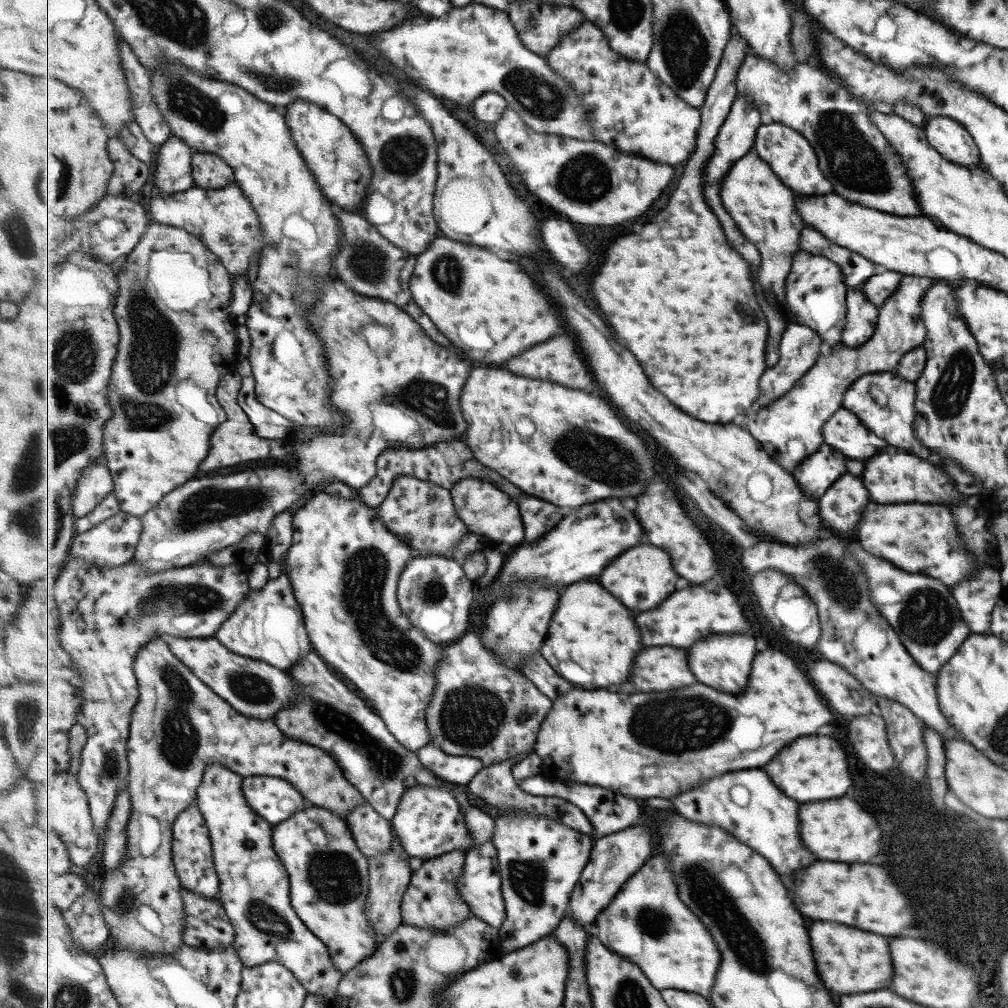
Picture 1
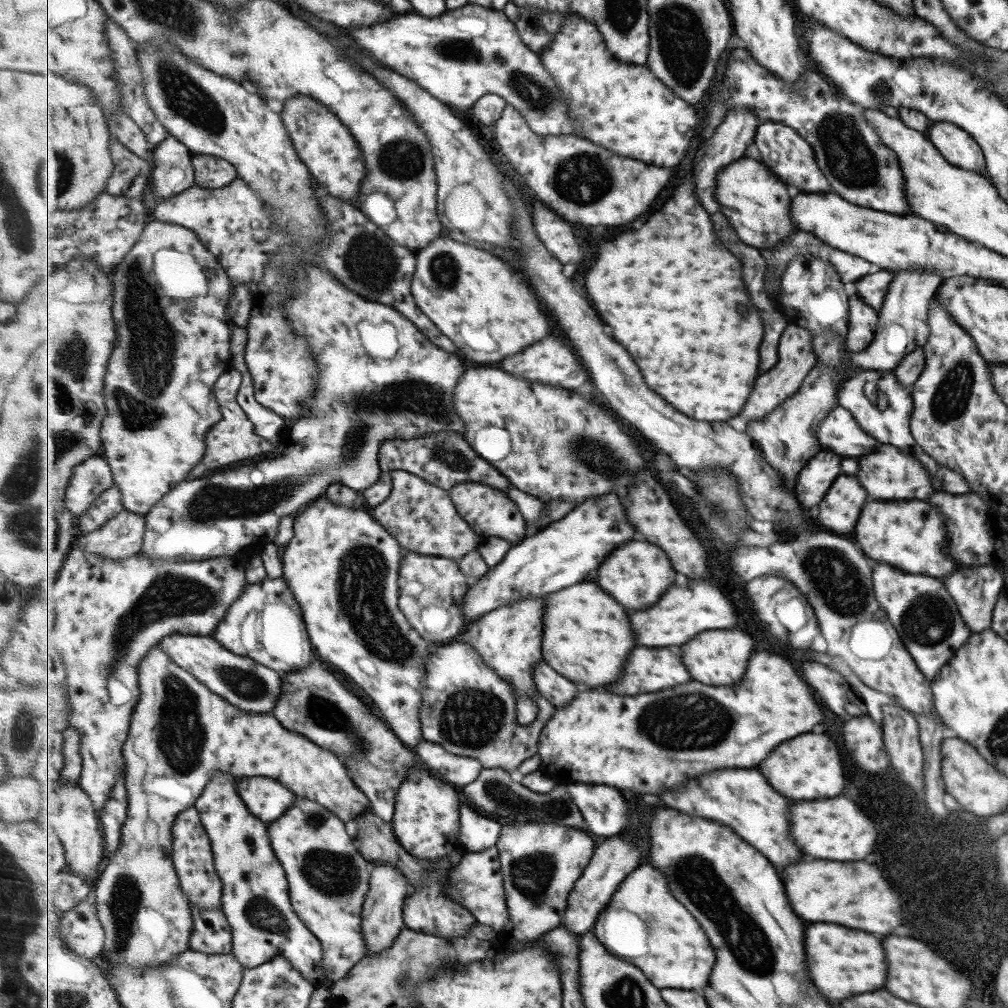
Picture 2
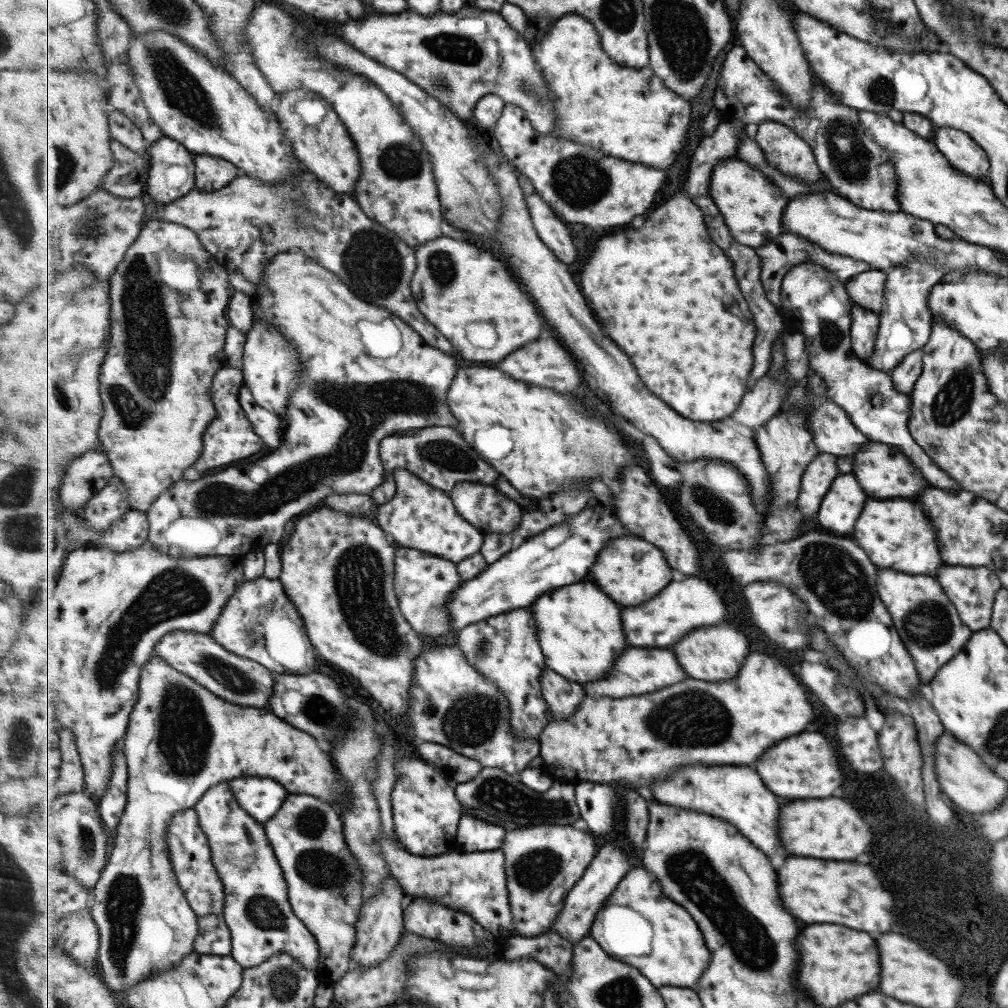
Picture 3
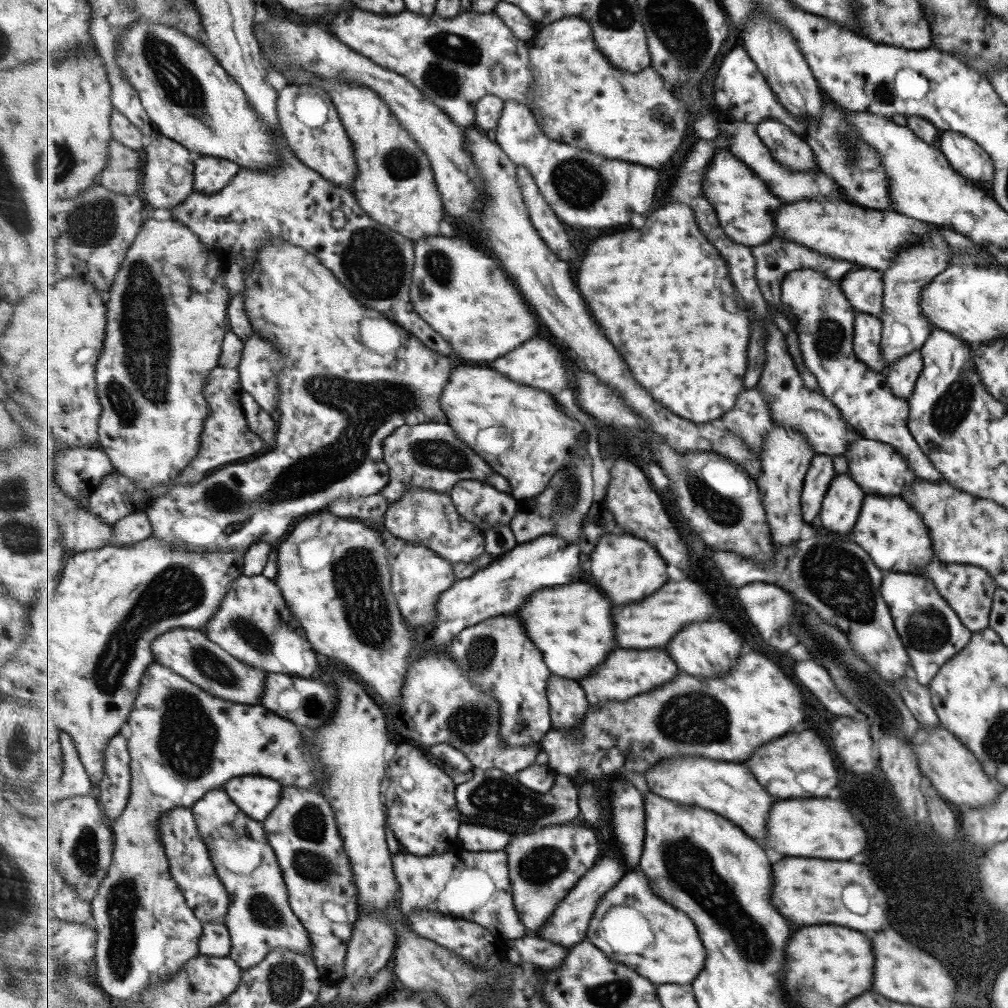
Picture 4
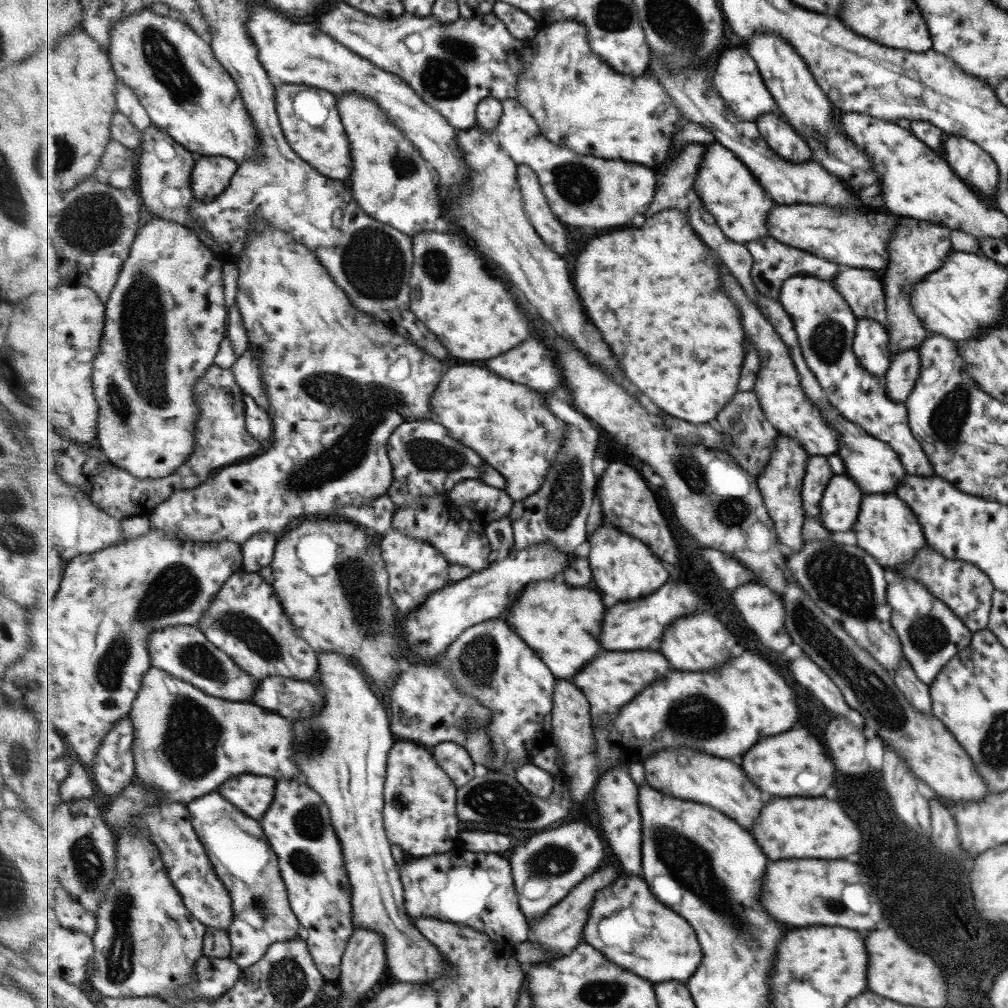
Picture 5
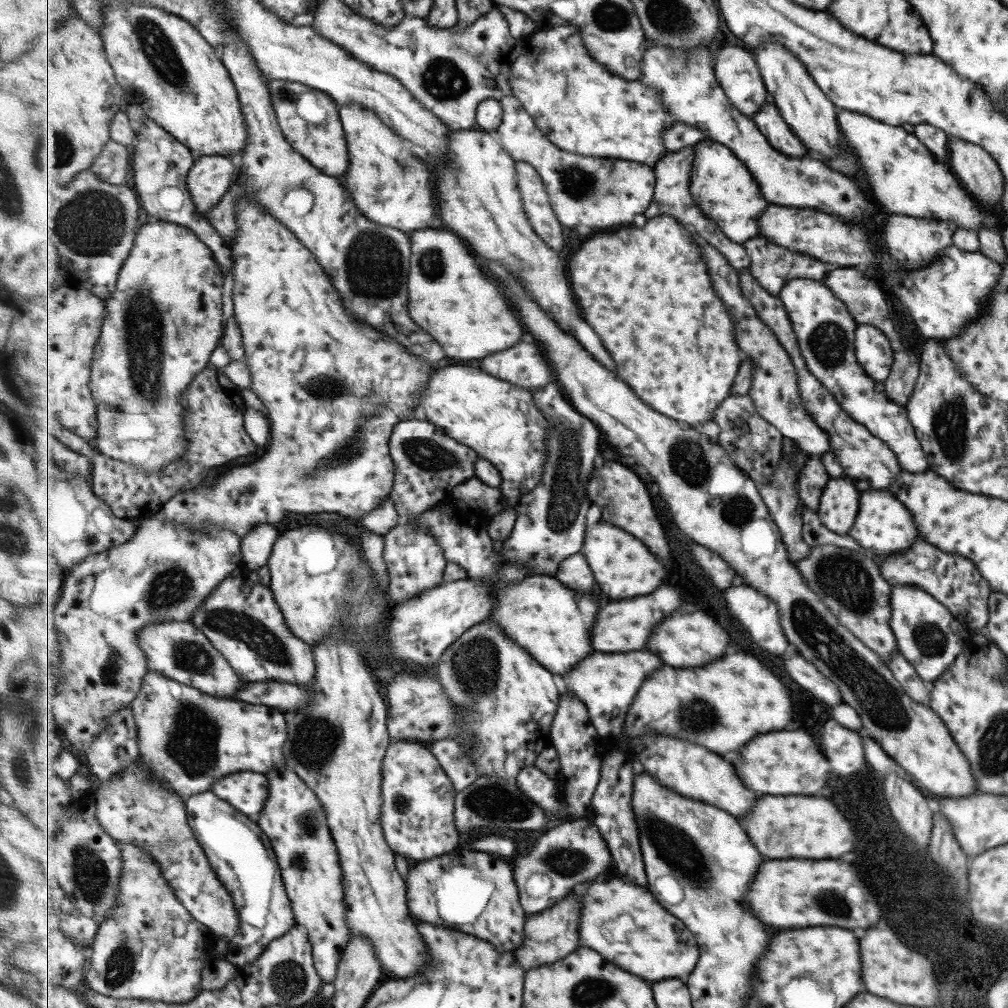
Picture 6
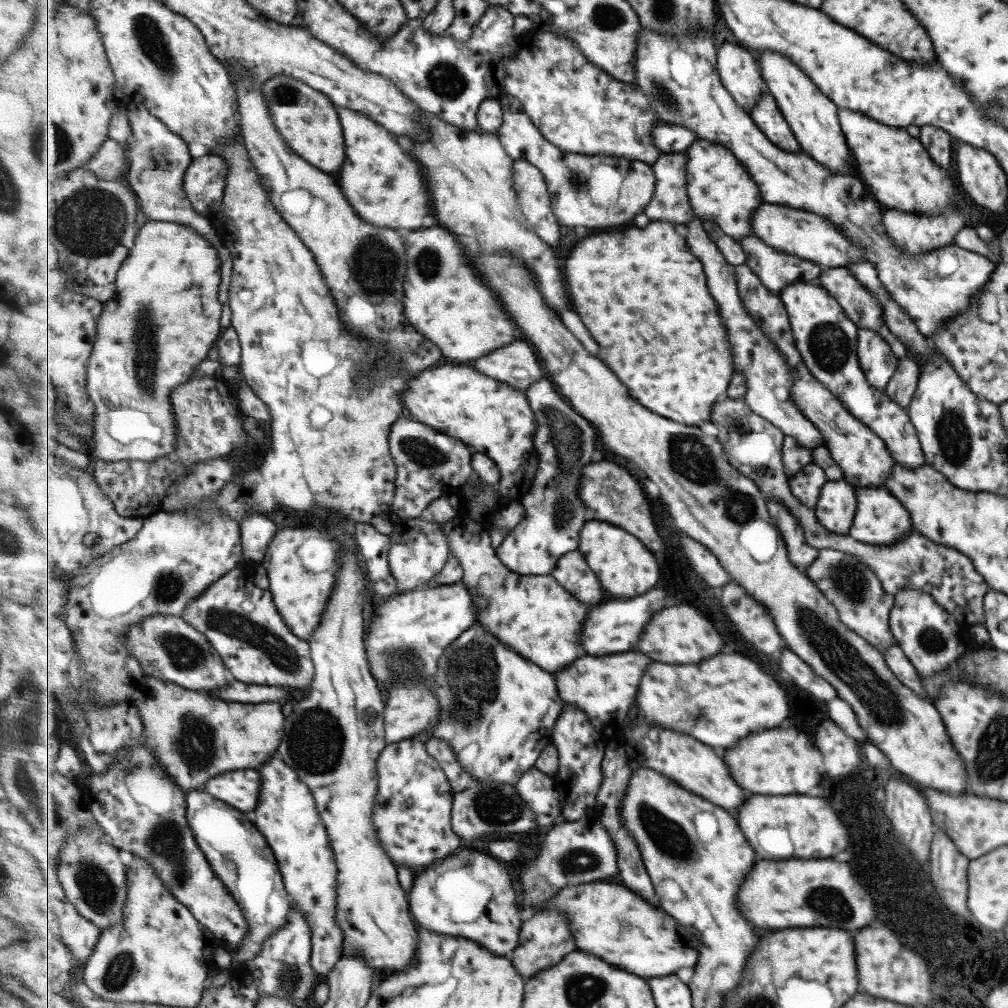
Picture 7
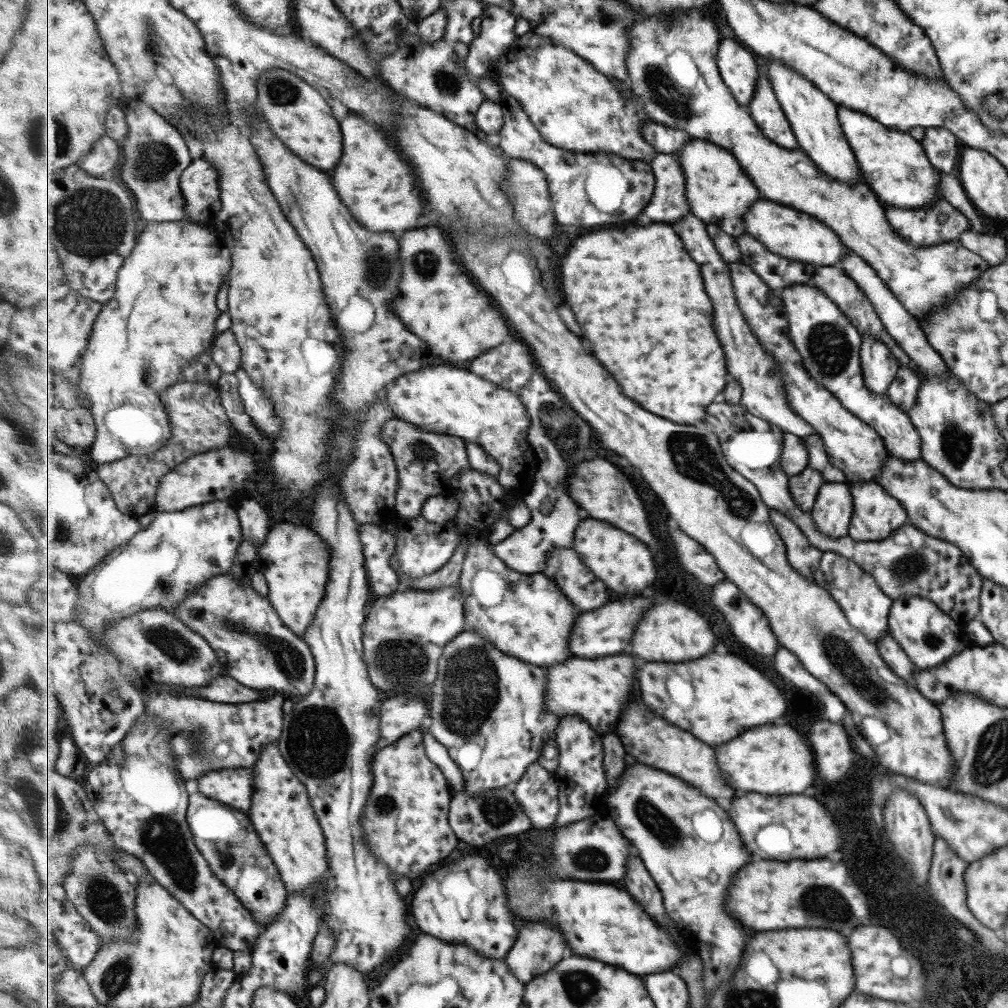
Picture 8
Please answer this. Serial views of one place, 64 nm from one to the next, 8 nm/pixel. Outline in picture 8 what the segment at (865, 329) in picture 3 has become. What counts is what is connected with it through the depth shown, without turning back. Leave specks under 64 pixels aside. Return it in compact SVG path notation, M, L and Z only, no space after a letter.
M865 334L860 339L860 363L868 390L872 394L885 395L899 368L887 345Z

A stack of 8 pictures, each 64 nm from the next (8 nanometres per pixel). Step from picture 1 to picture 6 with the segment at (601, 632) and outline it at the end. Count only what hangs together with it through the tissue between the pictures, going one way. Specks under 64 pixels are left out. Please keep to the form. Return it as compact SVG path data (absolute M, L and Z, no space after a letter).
M534 576L523 578L523 582L516 584L497 584L493 592L497 595L497 604L489 619L499 623L509 637L517 638L520 646L527 648L541 665L559 679L595 652L591 636L601 604L595 596L585 596L571 590L571 587L565 588L565 584L555 576Z

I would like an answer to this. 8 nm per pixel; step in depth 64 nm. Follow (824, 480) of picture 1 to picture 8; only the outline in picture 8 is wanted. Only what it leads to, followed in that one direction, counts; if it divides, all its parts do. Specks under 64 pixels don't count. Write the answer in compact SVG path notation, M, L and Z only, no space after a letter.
M805 467L803 472L790 477L789 484L795 503L805 511L810 511L819 494L824 478L813 467Z

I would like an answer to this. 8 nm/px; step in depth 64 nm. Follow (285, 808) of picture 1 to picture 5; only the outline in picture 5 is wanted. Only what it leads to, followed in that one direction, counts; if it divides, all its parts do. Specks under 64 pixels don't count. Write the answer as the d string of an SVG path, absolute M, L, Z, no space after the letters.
M241 773L219 786L219 793L225 795L245 814L258 821L265 818L271 809L277 789L277 779L255 773Z

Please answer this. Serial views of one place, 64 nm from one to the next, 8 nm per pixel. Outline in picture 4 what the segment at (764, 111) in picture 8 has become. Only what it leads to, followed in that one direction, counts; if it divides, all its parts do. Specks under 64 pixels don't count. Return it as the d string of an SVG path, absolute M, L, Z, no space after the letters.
M767 118L761 121L757 128L761 140L767 144L771 150L770 154L781 166L789 170L815 170L816 163L811 147L792 127Z

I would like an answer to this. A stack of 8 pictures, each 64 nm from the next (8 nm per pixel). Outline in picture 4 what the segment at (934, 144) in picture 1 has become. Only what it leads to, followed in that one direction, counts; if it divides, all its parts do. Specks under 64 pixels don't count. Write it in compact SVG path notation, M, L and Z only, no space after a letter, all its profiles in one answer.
M944 130L939 132L935 144L957 174L989 190L993 179L993 164L976 142L961 133Z

